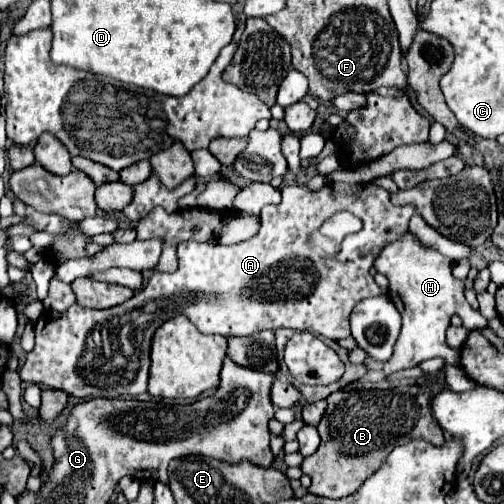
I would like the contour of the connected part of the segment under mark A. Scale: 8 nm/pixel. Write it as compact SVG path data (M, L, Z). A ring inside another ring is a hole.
M368 181L368 183L358 183L358 185L346 185L346 183L326 183L322 189L318 191L312 191L308 189L306 185L294 185L294 187L282 187L282 201L278 205L266 205L260 213L260 221L262 221L262 227L258 231L256 237L248 239L248 241L242 241L238 245L222 245L222 243L196 243L196 241L184 241L180 247L178 247L178 261L180 261L180 267L178 271L174 273L154 273L148 281L148 285L140 291L134 293L132 299L112 307L112 309L106 309L106 311L96 311L96 309L84 309L80 305L72 305L70 309L58 313L58 311L44 311L42 317L34 323L34 331L36 331L36 345L34 349L28 353L28 359L26 359L24 365L20 367L18 375L24 383L42 383L42 385L48 385L52 389L62 389L66 391L68 395L74 395L74 397L80 397L80 399L92 399L92 397L120 397L120 399L132 399L140 393L146 393L146 385L148 385L148 369L150 369L150 363L148 363L148 351L150 351L150 341L152 341L152 335L154 331L164 323L168 321L170 317L176 317L176 315L186 315L190 317L190 321L202 331L202 333L218 333L218 335L224 335L224 337L248 337L256 331L264 331L264 329L270 329L270 331L276 331L280 327L288 327L288 329L298 329L298 331L312 331L316 335L324 335L328 339L344 339L350 335L350 313L354 309L356 303L360 303L362 299L366 297L374 297L374 295L382 295L380 287L376 285L372 275L370 275L370 269L374 267L374 261L380 254L382 249L386 245L392 243L395 240L402 239L406 233L408 233L408 221L410 217L414 215L414 211L410 207L394 207L390 203L390 193L386 189L382 189L380 185L376 185L374 181ZM338 211L350 211L354 213L356 217L360 217L360 221L364 223L362 231L354 233L352 237L346 237L346 253L336 253L336 255L322 255L320 253L320 247L312 245L312 235L314 231L318 231L322 227L322 223L336 215ZM368 219L382 219L382 227L378 227L376 221L368 221Z

